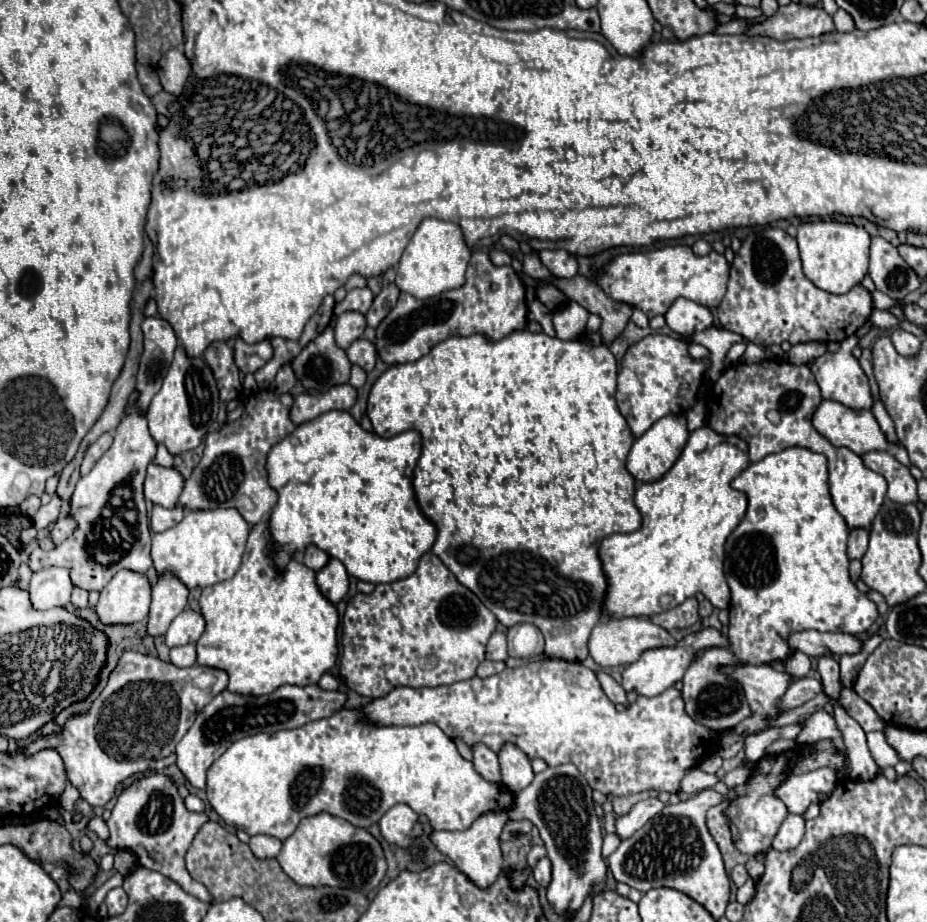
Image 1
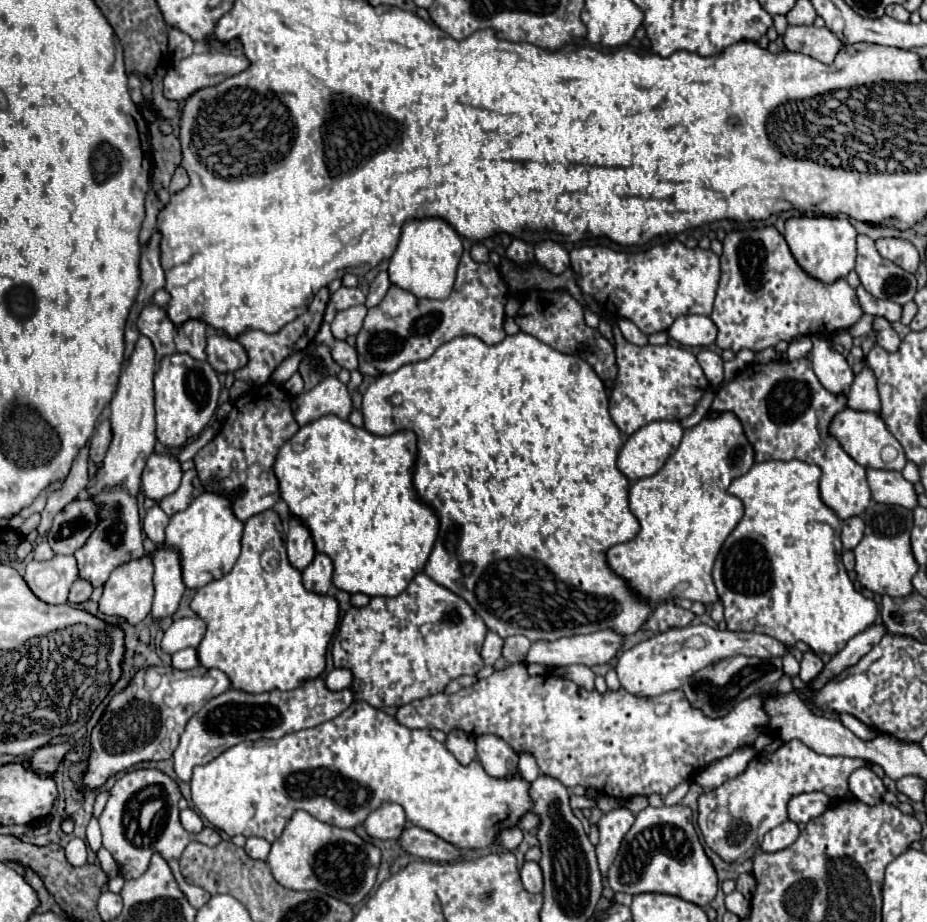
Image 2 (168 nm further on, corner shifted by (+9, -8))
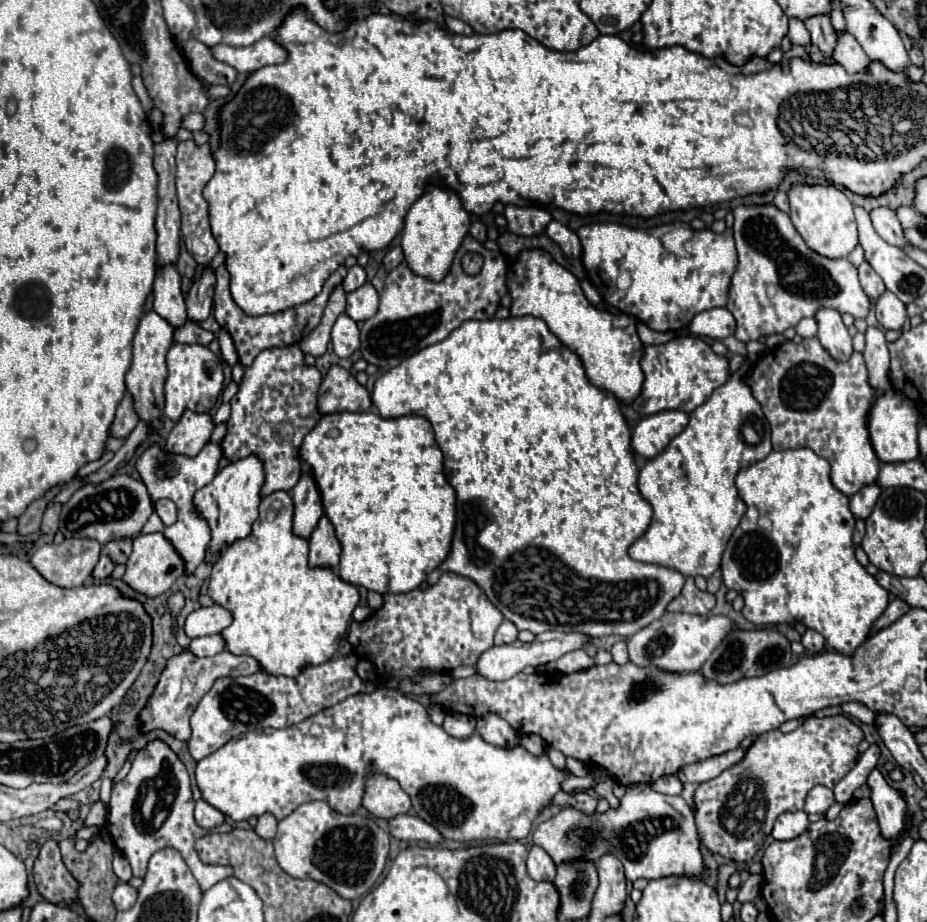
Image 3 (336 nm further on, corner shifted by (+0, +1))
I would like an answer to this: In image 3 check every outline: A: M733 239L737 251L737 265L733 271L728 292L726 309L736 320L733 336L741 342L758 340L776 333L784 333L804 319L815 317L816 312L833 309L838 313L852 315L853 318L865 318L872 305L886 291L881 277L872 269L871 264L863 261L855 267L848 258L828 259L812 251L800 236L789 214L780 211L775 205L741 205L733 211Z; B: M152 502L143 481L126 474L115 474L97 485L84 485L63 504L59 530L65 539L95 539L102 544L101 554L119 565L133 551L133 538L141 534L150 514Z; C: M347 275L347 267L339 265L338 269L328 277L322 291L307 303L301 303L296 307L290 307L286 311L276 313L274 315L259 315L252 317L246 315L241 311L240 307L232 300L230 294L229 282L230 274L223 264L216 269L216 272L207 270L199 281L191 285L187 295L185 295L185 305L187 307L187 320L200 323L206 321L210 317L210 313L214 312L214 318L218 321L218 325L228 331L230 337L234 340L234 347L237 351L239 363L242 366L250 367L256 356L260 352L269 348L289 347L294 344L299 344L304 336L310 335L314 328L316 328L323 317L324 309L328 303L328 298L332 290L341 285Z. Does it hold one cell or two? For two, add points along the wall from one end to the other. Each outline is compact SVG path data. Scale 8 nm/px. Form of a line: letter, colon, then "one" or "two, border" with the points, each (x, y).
A: two, border (857, 268), (859, 284), (872, 304)
B: two, border (132, 538), (121, 536), (112, 538), (102, 544)
C: two, border (215, 272), (212, 295), (213, 310)

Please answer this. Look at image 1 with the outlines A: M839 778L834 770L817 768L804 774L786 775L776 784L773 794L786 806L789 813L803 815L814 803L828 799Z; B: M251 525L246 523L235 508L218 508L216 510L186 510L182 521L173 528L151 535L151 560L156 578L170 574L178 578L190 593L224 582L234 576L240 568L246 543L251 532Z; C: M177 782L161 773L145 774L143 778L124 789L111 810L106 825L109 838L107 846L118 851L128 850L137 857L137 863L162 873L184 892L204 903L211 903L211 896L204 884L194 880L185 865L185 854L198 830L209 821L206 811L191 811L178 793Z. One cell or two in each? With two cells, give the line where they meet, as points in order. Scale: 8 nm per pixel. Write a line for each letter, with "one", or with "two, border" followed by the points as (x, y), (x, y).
A: one
B: one
C: one

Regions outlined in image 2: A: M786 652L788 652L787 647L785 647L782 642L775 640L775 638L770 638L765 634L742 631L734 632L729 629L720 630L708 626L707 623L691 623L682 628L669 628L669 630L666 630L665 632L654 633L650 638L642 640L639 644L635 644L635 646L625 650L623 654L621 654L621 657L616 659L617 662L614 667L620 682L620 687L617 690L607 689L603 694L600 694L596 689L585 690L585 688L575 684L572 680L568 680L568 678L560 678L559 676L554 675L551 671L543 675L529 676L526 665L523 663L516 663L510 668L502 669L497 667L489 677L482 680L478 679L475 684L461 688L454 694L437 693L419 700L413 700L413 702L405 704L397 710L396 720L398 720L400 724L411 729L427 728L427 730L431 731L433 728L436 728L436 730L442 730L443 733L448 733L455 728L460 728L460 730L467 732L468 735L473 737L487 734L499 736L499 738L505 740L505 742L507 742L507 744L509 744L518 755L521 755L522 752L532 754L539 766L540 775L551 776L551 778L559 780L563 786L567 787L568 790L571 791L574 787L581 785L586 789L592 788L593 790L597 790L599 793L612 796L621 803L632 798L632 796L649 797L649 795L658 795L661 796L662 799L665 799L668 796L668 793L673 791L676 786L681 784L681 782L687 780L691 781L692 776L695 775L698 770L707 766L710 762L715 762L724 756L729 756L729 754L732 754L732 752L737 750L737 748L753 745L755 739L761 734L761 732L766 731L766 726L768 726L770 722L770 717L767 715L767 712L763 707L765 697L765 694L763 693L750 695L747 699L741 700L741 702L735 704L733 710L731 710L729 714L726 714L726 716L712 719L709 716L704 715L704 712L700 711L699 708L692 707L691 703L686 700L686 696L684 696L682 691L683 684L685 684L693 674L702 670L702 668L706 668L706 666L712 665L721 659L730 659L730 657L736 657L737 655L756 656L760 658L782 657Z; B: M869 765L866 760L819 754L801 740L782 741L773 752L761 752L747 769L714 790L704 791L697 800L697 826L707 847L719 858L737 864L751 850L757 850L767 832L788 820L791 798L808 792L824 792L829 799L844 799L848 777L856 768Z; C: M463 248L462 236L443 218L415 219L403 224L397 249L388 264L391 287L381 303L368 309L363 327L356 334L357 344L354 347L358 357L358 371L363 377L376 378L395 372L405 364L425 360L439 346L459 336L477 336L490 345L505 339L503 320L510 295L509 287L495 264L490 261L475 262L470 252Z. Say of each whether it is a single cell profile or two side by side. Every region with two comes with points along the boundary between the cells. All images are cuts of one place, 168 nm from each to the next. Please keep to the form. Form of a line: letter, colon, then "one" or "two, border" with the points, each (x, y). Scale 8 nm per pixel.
A: two, border (620, 687), (622, 686), (638, 695), (648, 696), (659, 695), (670, 689), (681, 689)
B: one
C: two, border (464, 251), (458, 259), (451, 291), (444, 298), (418, 297), (392, 283)

